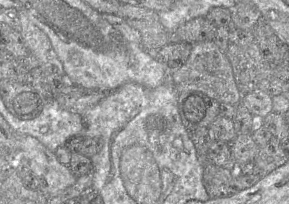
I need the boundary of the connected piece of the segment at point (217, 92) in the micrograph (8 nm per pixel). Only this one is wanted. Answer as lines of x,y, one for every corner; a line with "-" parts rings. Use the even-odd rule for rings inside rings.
213,40
192,44
187,61
179,68
171,69
171,75
178,93
201,92
220,104
228,103
233,106
242,102
243,95
236,85
231,63
226,53
222,52

